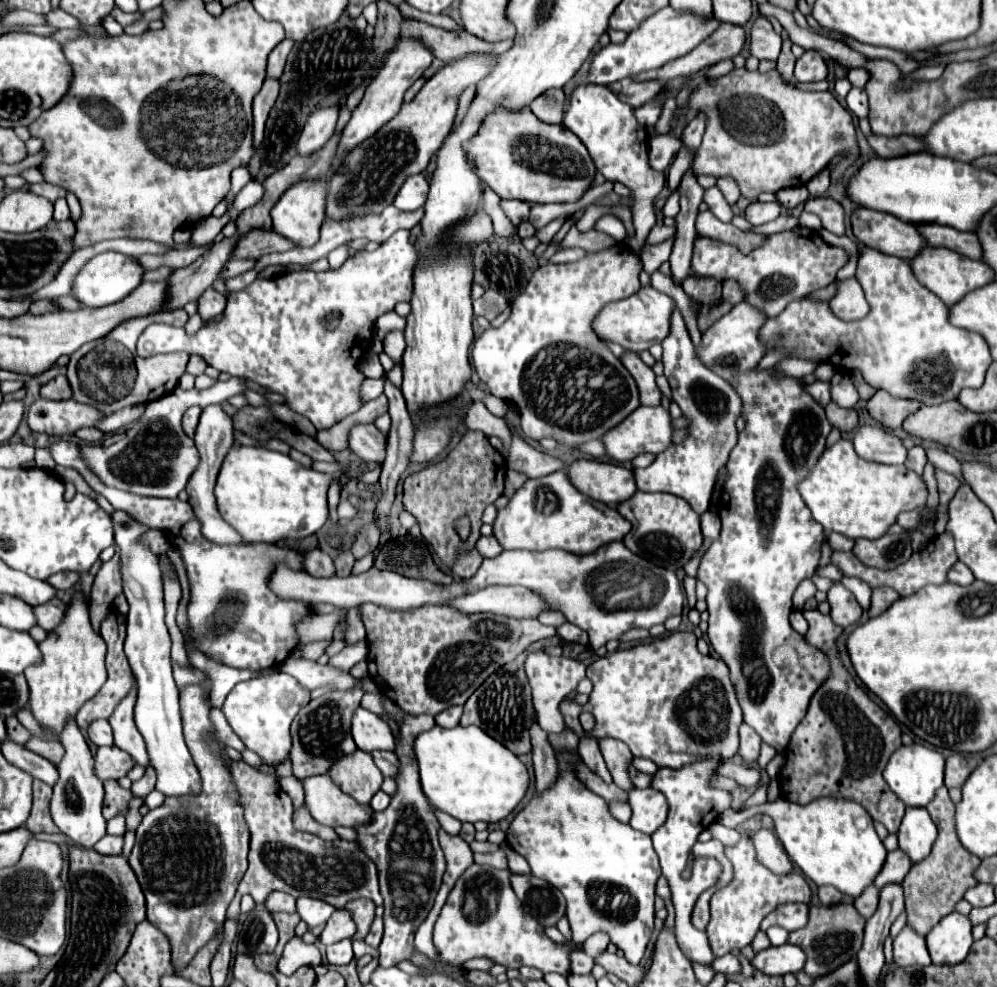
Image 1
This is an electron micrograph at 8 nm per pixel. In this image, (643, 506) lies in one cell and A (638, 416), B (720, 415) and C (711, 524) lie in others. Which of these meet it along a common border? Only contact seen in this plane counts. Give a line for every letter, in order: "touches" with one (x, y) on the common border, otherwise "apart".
A: apart
B: touches (674, 495)
C: touches (700, 526)

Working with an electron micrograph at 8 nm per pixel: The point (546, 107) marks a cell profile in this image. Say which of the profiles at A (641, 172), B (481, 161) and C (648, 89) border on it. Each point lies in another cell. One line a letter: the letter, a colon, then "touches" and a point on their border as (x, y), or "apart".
A: touches (563, 110)
B: touches (541, 119)
C: apart

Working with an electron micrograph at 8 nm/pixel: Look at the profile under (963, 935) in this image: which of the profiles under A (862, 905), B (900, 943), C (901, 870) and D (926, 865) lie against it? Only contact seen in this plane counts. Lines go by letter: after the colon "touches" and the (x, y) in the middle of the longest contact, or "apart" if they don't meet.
A: apart
B: touches (927, 949)
C: apart
D: touches (938, 921)

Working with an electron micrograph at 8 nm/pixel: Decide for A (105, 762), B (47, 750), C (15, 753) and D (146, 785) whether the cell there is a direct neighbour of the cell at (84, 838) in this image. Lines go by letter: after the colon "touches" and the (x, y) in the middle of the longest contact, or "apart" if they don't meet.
A: touches (95, 771)
B: touches (64, 751)
C: touches (58, 776)
D: apart

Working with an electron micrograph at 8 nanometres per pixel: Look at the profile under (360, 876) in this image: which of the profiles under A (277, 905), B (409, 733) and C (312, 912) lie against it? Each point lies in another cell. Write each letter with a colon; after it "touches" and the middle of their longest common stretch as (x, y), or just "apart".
A: touches (280, 891)
B: touches (376, 869)
C: touches (318, 899)

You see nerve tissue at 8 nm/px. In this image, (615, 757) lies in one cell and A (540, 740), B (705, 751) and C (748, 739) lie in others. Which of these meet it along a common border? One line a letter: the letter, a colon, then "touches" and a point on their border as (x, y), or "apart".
A: apart
B: touches (620, 741)
C: apart

